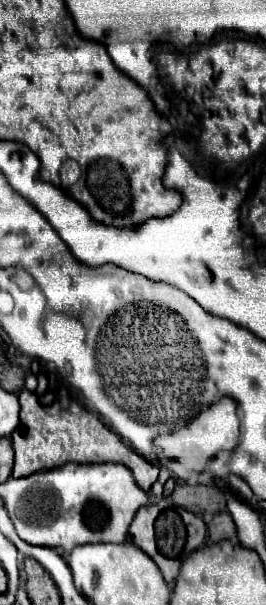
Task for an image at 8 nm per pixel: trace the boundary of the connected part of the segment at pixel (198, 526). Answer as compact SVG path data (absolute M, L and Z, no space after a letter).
M176 508L176 512L182 516L184 526L188 528L188 538L186 538L186 546L184 546L184 554L190 554L192 550L200 548L206 542L206 524L200 516L184 510L184 508Z

